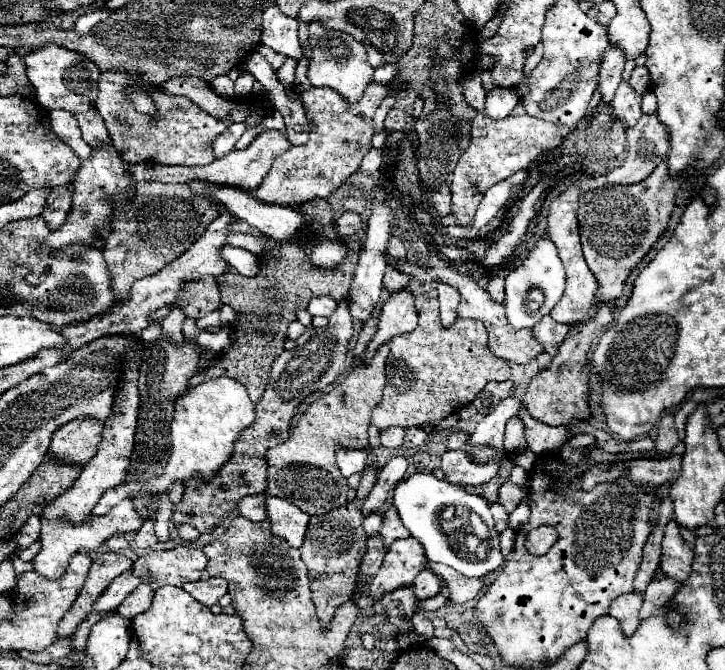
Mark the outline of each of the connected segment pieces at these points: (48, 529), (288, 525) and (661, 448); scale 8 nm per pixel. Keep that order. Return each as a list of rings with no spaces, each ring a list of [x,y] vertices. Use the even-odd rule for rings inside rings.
[[[123,499],[107,515],[101,515],[101,517],[91,515],[91,519],[87,519],[81,525],[65,523],[65,519],[45,519],[45,517],[41,517],[41,543],[43,543],[43,549],[33,559],[35,571],[39,571],[47,579],[59,579],[65,573],[67,563],[69,563],[73,553],[77,553],[77,551],[99,551],[99,547],[109,537],[113,537],[115,533],[123,535],[125,531],[137,531],[137,529],[141,529],[141,525],[143,525],[143,521],[139,519],[139,515],[137,515],[137,511],[135,511],[135,507],[129,499]]]
[[[267,497],[267,519],[271,521],[271,531],[273,535],[285,539],[291,547],[301,547],[303,545],[303,537],[305,537],[305,531],[307,531],[307,523],[309,523],[309,515],[303,513],[301,509],[297,509],[295,505],[287,503],[285,499],[279,499],[279,497]]]
[[[667,413],[667,415],[661,417],[657,439],[655,439],[655,449],[659,453],[671,453],[673,447],[679,443],[679,435],[677,435],[675,421],[673,419],[675,419],[673,413]]]

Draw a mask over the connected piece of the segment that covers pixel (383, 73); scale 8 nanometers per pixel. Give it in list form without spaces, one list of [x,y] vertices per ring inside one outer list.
[[[385,63],[385,65],[381,65],[381,67],[377,67],[375,69],[375,83],[381,83],[381,85],[389,85],[391,81],[393,81],[393,77],[397,75],[397,71],[399,71],[399,67],[397,67],[397,63]]]

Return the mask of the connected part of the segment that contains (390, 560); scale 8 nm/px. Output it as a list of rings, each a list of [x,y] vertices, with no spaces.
[[[415,537],[397,539],[389,547],[381,569],[369,581],[369,593],[373,599],[379,599],[385,591],[407,587],[427,567],[427,557],[423,545]]]

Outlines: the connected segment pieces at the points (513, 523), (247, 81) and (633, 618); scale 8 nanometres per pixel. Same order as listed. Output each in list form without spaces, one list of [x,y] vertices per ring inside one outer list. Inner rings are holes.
[[[527,499],[521,503],[521,507],[517,507],[513,513],[511,513],[511,517],[509,517],[509,527],[511,529],[521,529],[525,523],[527,523],[527,519],[529,519],[529,505],[527,505]]]
[[[241,73],[239,79],[235,81],[236,98],[252,95],[253,83],[255,83],[255,77],[251,73]]]
[[[631,591],[631,593],[625,593],[625,595],[617,597],[613,601],[613,605],[609,607],[609,615],[619,619],[625,635],[633,635],[635,629],[639,627],[639,623],[641,623],[639,621],[641,603],[643,603],[643,595],[637,593],[637,591]]]

